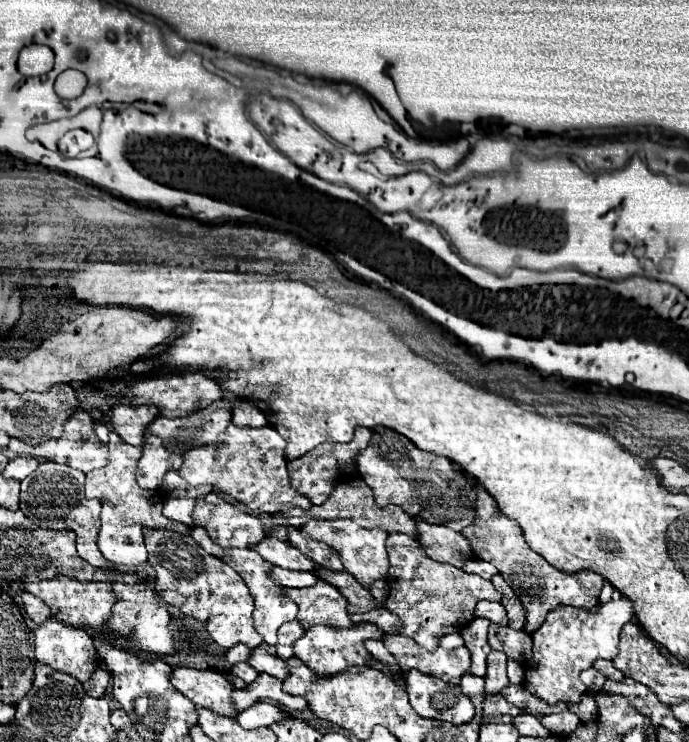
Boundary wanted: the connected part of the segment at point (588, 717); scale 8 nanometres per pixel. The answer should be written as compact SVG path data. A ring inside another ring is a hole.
M583 694L581 702L579 702L579 710L577 710L577 716L581 722L593 722L599 718L599 706L593 698L593 694Z

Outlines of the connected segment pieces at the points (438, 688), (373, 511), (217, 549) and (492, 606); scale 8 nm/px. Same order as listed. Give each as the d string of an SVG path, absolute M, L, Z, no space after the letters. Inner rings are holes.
M411 670L405 678L405 686L409 702L421 718L465 724L475 716L471 700L459 690L457 684L447 684L439 678L423 676L419 670Z
M359 476L349 478L349 480L341 480L341 482L333 488L333 492L331 492L331 496L327 498L327 502L323 502L321 506L313 506L311 510L299 510L299 508L285 510L281 524L283 524L283 526L295 526L295 528L299 528L299 526L303 526L305 522L309 522L311 518L323 518L323 520L351 518L351 520L355 520L355 522L357 522L359 526L363 526L363 528L383 526L383 528L389 530L389 532L403 532L403 534L409 534L411 538L417 538L417 536L419 536L419 534L417 534L417 528L415 528L415 520L411 520L411 518L403 512L401 506L379 508L379 506L375 504L375 498L373 498L373 494L371 494L371 488L369 488ZM411 522L413 522L413 528L411 528Z
M193 526L191 528L191 536L195 538L195 542L199 546L203 546L209 554L213 556L219 556L225 564L229 564L247 584L247 588L251 590L251 596L255 598L255 612L253 612L253 620L255 620L255 628L259 634L263 634L263 640L267 644L275 644L277 642L277 630L281 624L289 622L289 620L295 620L297 616L297 606L295 602L291 602L291 598L287 598L283 594L285 588L281 588L279 584L275 584L275 580L271 580L269 572L271 572L271 562L267 562L265 558L261 558L261 554L253 548L221 548L221 546L215 546L215 542L211 542L211 538L207 538L207 532L199 526Z
M477 602L477 608L475 608L475 616L483 616L499 626L507 626L509 624L509 618L507 618L507 610L503 608L501 602Z

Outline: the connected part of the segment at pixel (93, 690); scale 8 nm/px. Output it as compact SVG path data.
M97 668L95 674L83 684L85 692L93 698L101 698L107 692L107 686L109 686L109 672L101 670L101 668Z

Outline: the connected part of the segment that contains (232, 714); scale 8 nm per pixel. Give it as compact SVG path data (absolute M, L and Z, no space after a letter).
M177 666L171 672L171 684L197 706L209 708L233 720L239 716L239 710L235 710L233 704L235 686L227 680L223 672L211 668L197 670L197 668Z

